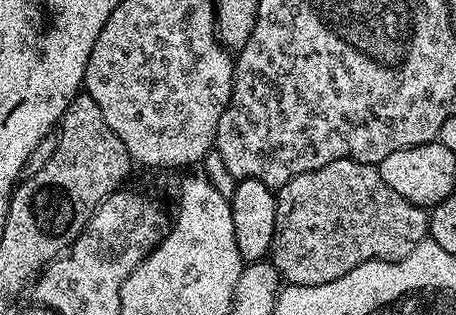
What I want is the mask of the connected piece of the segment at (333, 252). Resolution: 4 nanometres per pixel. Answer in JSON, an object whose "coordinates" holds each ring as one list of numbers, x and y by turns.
{"coordinates":[[335,159,330,161,330,165,322,165,322,169,294,177,276,191,276,228,270,262,285,284,297,287,326,285,372,259,387,263,405,259,427,238,428,211,394,193,394,189,382,181,379,166,353,159]]}

